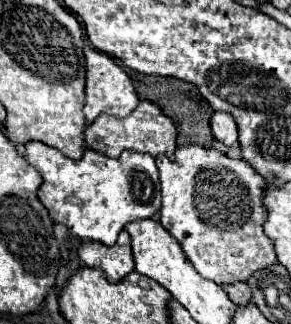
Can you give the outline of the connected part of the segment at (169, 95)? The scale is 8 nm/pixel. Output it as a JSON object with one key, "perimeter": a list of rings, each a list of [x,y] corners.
{"perimeter":[[[163,77],[163,85],[139,85],[137,83],[137,93],[139,99],[147,99],[155,105],[159,105],[163,109],[163,113],[167,113],[171,117],[171,121],[177,125],[177,145],[203,145],[203,147],[213,147],[213,133],[209,127],[209,119],[213,115],[211,105],[197,95],[197,89],[181,79],[169,79]]]}

